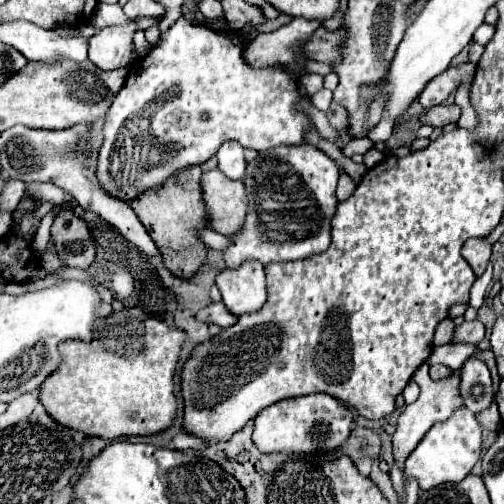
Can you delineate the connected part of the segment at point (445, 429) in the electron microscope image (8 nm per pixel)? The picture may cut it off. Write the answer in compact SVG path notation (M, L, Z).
M460 407L454 411L454 417L436 423L426 433L426 439L422 439L422 443L416 447L414 455L406 459L404 475L418 479L420 489L432 489L448 481L458 483L472 471L476 461L480 459L480 453L482 453L482 429L476 421L476 415L468 407Z

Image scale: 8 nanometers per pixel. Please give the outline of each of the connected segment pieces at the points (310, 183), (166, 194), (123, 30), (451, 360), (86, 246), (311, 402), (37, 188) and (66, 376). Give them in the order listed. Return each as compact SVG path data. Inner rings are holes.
M308 145L308 147L278 147L278 151L268 151L268 153L260 153L260 157L252 163L248 163L248 169L246 169L246 177L244 177L244 185L246 185L246 193L248 193L248 199L250 199L250 217L246 217L246 227L238 233L238 235L232 235L232 245L224 251L224 261L228 267L240 267L244 261L260 261L264 265L268 263L282 263L282 261L298 261L298 259L308 259L308 257L314 257L318 253L324 253L328 247L330 247L330 223L334 219L334 213L336 213L336 205L338 205L338 199L336 199L336 181L338 181L340 173L338 173L338 165L326 155L322 153L320 149Z
M190 167L190 171L180 171L174 175L166 187L158 187L158 191L150 191L150 195L142 195L142 199L132 203L138 219L160 249L164 267L178 279L192 279L208 255L208 247L200 239L200 233L208 229L208 209L202 197L200 177L200 167Z
M140 17L136 25L128 27L106 27L90 37L90 49L88 59L104 69L118 69L130 65L130 53L132 53L132 35L136 29L148 29L150 25L160 23L160 17Z
M442 345L442 347L434 347L432 355L428 357L428 365L444 363L452 371L458 371L458 367L462 367L462 363L470 357L470 353L474 349L476 347L468 347L468 345Z
M62 209L52 223L50 239L54 251L66 267L76 267L86 271L94 261L96 247L90 237L86 223L72 215L70 209Z
M314 393L296 399L284 399L282 403L274 403L260 411L254 419L252 441L260 453L328 453L348 441L352 423L354 417L346 405L326 393Z
M28 183L26 191L30 191L34 197L40 197L41 202L52 202L55 205L62 205L72 199L67 191L60 191L52 183Z
M132 307L114 311L112 315L98 319L94 327L94 341L66 341L62 343L62 367L46 379L40 387L40 401L54 421L74 431L82 431L88 437L100 437L114 441L134 435L156 435L172 427L176 419L176 395L174 373L186 333L178 327L170 327L160 319L146 317L144 311Z

